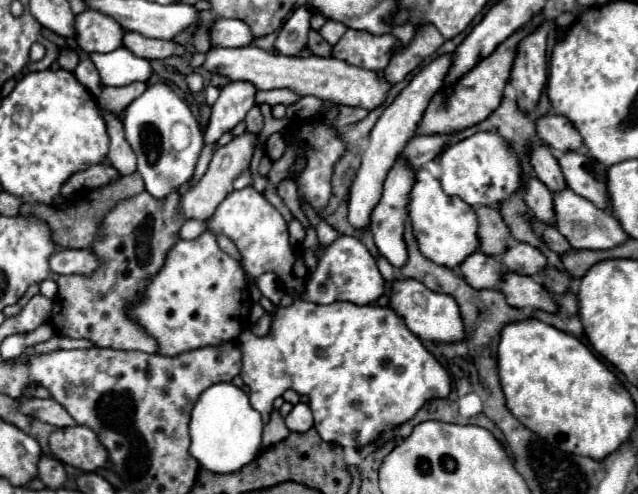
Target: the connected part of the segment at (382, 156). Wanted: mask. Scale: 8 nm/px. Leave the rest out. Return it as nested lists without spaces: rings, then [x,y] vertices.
[[[446,53],[446,55],[432,59],[428,65],[424,65],[420,69],[420,73],[414,75],[414,79],[408,83],[408,87],[384,109],[378,123],[374,125],[374,129],[370,133],[370,145],[362,157],[362,167],[354,179],[354,183],[350,187],[350,195],[348,195],[348,221],[356,229],[368,229],[370,213],[382,195],[382,183],[384,183],[388,171],[392,169],[394,161],[398,159],[400,151],[404,149],[404,145],[416,135],[416,127],[418,127],[430,99],[436,95],[436,91],[440,91],[444,87],[444,81],[452,67],[452,61],[454,61],[454,53]]]

